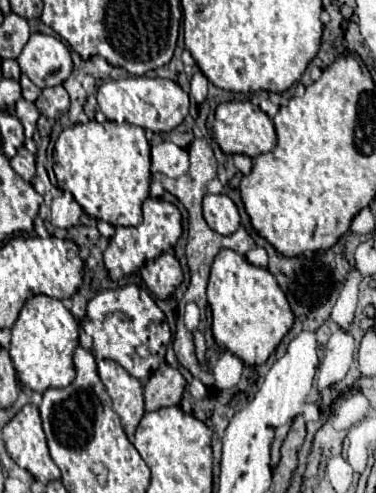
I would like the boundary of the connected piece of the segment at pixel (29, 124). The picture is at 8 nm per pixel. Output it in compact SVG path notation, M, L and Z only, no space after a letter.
M20 100L20 102L16 104L16 114L18 114L18 118L20 118L22 126L24 126L26 138L30 138L32 132L34 132L34 128L36 128L36 120L38 120L38 116L40 116L40 114L38 114L38 108L34 106L34 102Z

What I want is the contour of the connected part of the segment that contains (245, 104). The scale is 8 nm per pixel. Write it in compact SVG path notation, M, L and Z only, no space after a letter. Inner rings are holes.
M232 100L218 104L214 118L214 138L226 154L246 154L250 158L270 152L276 146L276 132L272 120L250 100Z

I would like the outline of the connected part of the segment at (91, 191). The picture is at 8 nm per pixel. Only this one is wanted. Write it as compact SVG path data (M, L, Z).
M90 120L62 130L54 146L54 174L58 188L68 190L92 218L114 226L138 226L150 184L150 144L144 128Z

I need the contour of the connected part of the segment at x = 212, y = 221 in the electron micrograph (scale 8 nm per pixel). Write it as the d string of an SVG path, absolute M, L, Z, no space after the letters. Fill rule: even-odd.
M206 194L204 196L204 218L208 226L218 234L232 234L240 226L240 214L232 198L226 194Z

